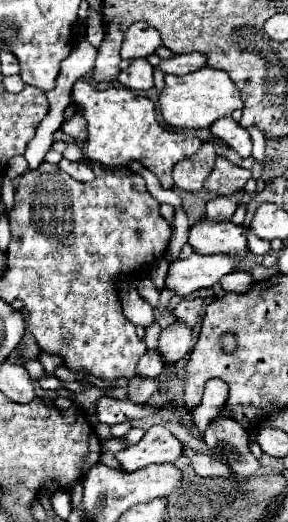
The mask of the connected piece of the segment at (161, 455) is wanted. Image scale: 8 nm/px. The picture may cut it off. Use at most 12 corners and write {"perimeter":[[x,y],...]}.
{"perimeter":[[163,425],[117,453],[125,471],[173,463],[183,443]]}

